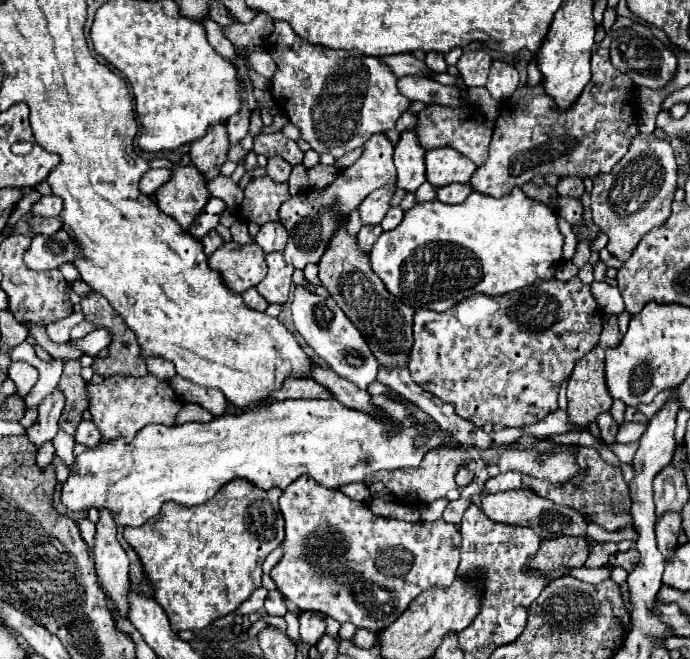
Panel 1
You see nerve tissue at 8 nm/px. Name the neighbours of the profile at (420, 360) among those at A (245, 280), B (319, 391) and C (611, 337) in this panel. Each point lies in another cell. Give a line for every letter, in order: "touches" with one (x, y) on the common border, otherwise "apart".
A: apart
B: apart
C: touches (593, 348)

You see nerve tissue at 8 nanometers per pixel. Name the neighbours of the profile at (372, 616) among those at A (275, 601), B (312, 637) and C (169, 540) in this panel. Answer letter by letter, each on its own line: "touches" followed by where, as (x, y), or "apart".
A: touches (282, 594)
B: touches (314, 610)
C: touches (283, 517)

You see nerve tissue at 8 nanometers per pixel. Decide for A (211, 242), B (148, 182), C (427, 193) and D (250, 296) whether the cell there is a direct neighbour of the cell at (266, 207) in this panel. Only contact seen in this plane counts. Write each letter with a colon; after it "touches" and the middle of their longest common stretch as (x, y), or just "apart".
A: apart
B: apart
C: apart
D: apart

